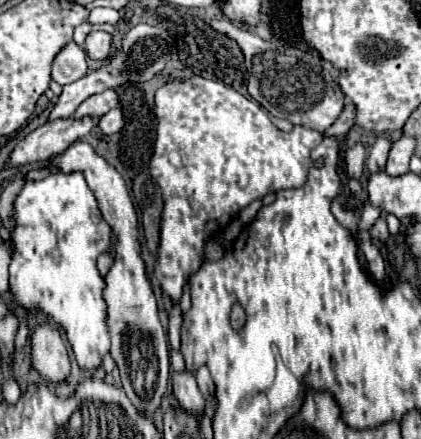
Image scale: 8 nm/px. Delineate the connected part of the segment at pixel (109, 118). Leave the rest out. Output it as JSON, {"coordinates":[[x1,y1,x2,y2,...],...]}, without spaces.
{"coordinates":[[120,108,110,110,110,112,104,114,104,116,100,118,100,122,98,122,98,128,100,128,102,134,106,134,106,136,120,132,122,126,124,126,124,118,122,118,122,110,120,110]]}

